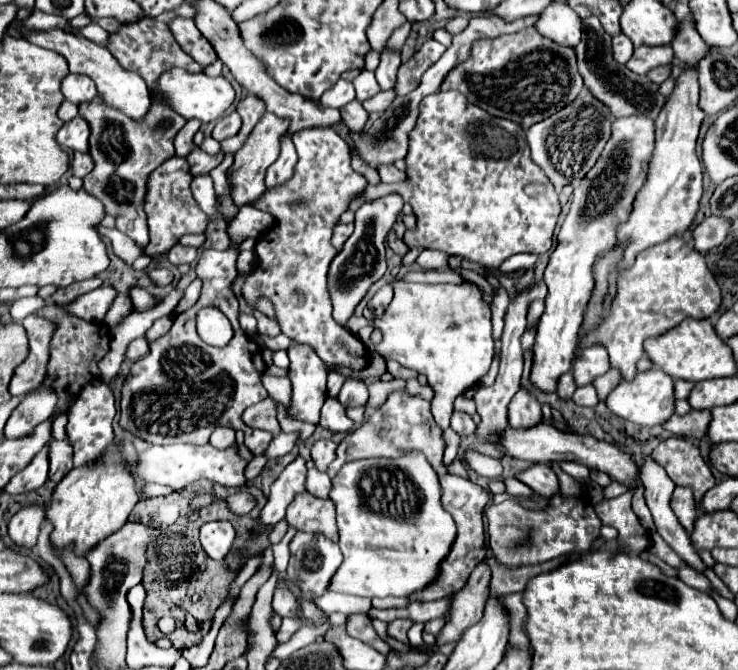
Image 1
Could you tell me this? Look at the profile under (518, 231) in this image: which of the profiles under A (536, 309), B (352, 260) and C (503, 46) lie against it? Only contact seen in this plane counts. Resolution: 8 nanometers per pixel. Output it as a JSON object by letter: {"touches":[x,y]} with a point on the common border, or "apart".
{"A":"apart","B":{"touches":[390,194]},"C":{"touches":[483,108]}}

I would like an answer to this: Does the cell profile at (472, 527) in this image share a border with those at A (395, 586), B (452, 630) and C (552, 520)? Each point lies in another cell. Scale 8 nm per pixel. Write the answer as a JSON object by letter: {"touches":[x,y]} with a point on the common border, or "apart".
{"A":{"touches":[450,547]},"B":{"touches":[468,577]},"C":{"touches":[485,528]}}

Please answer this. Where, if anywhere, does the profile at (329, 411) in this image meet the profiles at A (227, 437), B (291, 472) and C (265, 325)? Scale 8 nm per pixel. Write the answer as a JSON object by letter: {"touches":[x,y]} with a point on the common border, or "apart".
{"A":"apart","B":"apart","C":"apart"}

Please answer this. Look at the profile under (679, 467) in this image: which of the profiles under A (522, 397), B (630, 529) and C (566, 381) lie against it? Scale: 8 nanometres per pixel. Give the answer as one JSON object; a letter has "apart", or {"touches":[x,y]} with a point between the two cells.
{"A":"apart","B":"apart","C":"apart"}

